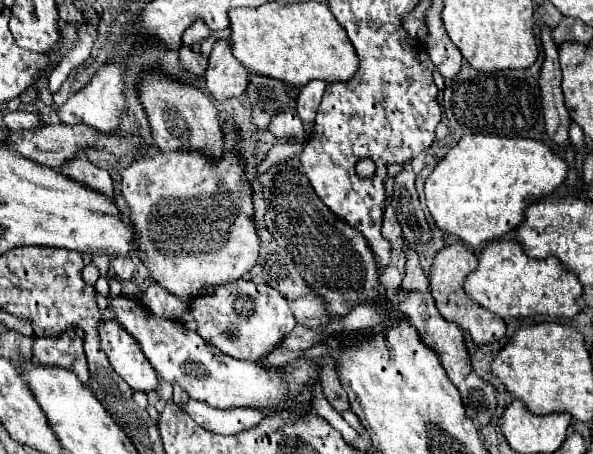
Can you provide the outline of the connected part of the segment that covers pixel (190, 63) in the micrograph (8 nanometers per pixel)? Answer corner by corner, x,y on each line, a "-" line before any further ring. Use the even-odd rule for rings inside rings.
181,48
181,64
185,66
185,70
193,76
203,76
205,68
207,68
207,56
201,52
193,52
191,48

